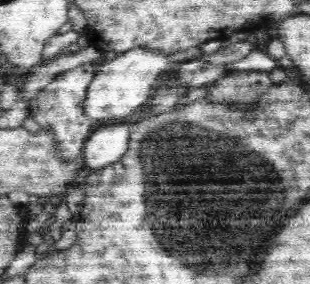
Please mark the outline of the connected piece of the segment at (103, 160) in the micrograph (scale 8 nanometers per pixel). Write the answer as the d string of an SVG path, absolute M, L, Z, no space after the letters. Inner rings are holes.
M127 124L110 125L92 131L82 150L81 167L87 166L87 170L95 172L121 160L121 156L127 152L127 142L129 142Z

